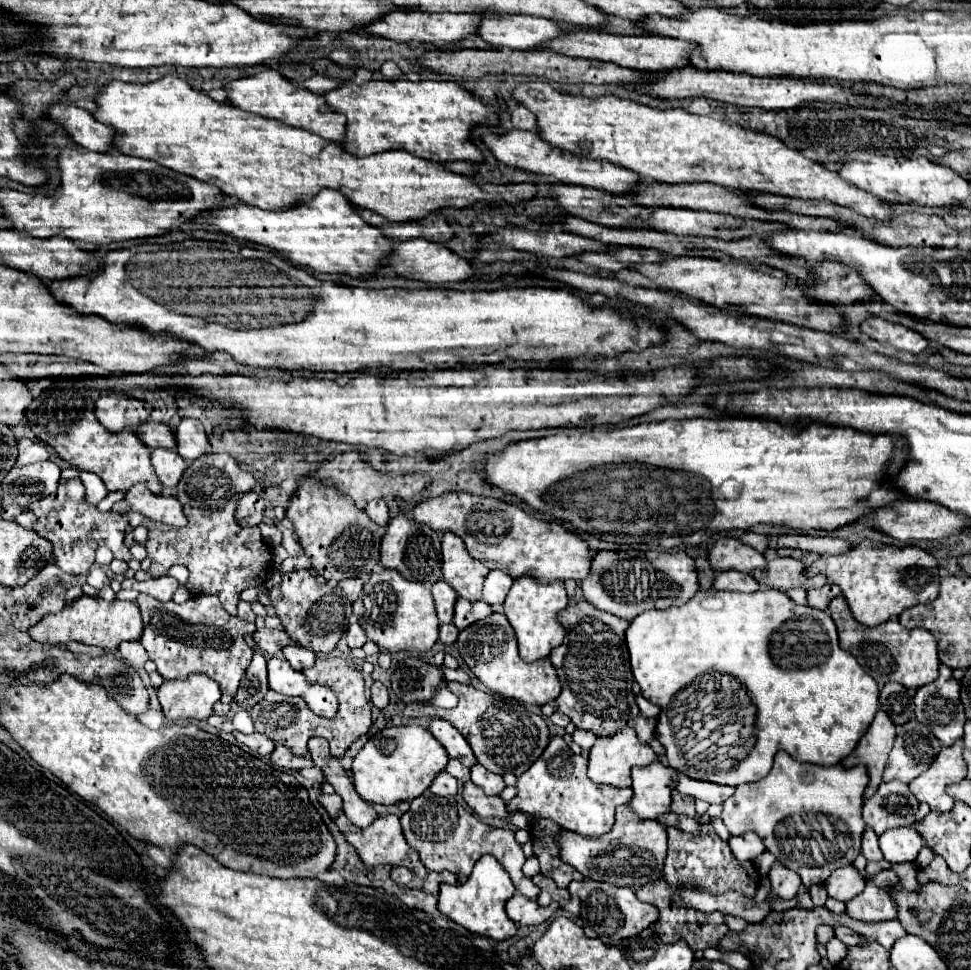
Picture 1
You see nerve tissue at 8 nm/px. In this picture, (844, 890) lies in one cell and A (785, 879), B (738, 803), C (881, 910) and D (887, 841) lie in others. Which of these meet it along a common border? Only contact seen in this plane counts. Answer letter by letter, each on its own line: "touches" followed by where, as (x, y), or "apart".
A: apart
B: touches (837, 869)
C: touches (857, 894)
D: apart

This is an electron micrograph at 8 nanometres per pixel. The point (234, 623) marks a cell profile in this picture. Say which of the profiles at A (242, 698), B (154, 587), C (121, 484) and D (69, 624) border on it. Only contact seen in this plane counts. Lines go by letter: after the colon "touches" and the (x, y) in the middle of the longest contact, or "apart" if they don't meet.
A: touches (243, 673)
B: touches (155, 597)
C: apart
D: touches (141, 619)

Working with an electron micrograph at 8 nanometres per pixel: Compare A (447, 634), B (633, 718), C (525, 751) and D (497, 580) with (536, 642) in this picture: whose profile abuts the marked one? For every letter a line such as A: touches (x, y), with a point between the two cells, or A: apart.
A: apart
B: touches (561, 626)
C: apart
D: touches (506, 594)

